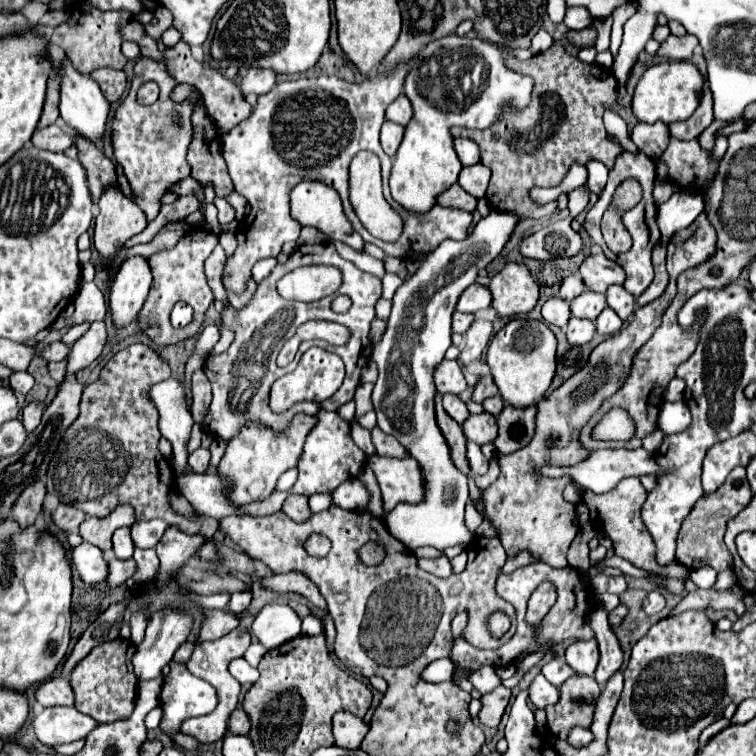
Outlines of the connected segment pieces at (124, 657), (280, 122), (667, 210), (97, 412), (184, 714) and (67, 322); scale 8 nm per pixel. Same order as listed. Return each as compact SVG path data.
M111 640L95 646L71 672L71 688L75 692L75 708L89 714L97 722L117 722L131 716L137 696L137 680L131 672L131 656L135 646L131 640Z
M409 64L399 66L389 74L375 76L373 80L365 80L361 84L349 84L335 76L319 76L319 78L299 78L291 82L277 84L271 92L259 96L253 114L239 126L235 126L227 136L221 138L221 152L227 158L229 176L235 184L235 190L247 198L251 204L251 212L237 228L237 250L227 258L223 270L223 286L229 292L243 294L247 282L251 280L251 268L269 256L277 256L285 242L297 240L301 232L301 224L291 216L289 192L301 180L347 180L347 168L353 156L359 150L371 150L379 156L383 166L383 180L389 180L391 158L381 150L379 144L379 128L383 124L383 116L387 106L401 94L403 80L407 76Z
M677 192L659 206L657 224L661 230L661 242L669 242L675 232L687 228L703 212L703 196L699 192Z
M133 344L121 352L117 352L101 370L99 380L87 384L81 398L81 412L79 418L67 428L47 472L47 492L55 494L63 504L83 510L87 516L105 518L117 506L131 504L135 510L137 520L153 520L163 518L169 526L177 526L181 532L195 536L201 534L205 538L213 538L217 532L215 518L199 516L199 520L187 520L183 516L175 516L167 504L167 492L175 490L175 476L167 460L159 454L157 442L161 438L159 432L159 412L155 404L147 398L147 388L155 382L169 378L169 364L167 360L157 354L147 344Z
M171 662L169 668L171 668L171 672L165 678L161 696L159 696L159 704L163 708L163 720L159 726L166 735L179 732L183 721L191 717L202 716L205 711L213 711L218 703L216 690L201 678L193 676L185 664Z
M83 282L79 286L79 292L77 292L77 306L75 306L75 312L71 316L59 316L55 320L55 324L51 324L51 332L53 330L63 330L63 328L71 328L71 326L77 326L77 324L83 324L83 322L95 322L95 320L105 320L105 296L103 292L97 288L97 284L93 282Z

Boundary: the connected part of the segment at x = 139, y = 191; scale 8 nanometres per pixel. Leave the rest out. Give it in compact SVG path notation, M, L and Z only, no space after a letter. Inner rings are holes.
M147 58L137 60L131 90L123 100L123 104L117 108L113 120L115 158L121 162L125 176L133 188L135 204L145 212L149 222L159 214L161 208L159 198L165 194L165 190L173 182L189 176L189 164L185 160L185 154L193 135L190 118L194 103L189 99L182 103L171 102L169 94L173 88L175 88L175 80L171 80L163 64L155 64L153 60ZM145 82L157 82L161 90L159 100L151 106L143 106L137 102L137 90Z

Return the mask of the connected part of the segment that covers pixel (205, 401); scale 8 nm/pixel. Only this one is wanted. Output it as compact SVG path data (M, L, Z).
M199 370L193 374L193 406L191 406L191 414L195 416L197 422L201 422L209 404L211 404L211 384L205 372Z

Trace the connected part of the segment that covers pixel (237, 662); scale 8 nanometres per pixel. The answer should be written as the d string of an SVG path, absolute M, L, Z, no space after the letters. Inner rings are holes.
M235 658L235 660L231 660L231 664L229 664L229 672L231 672L231 676L233 676L237 682L241 682L241 684L253 684L255 683L255 680L258 680L259 678L257 668L249 666L243 658Z

